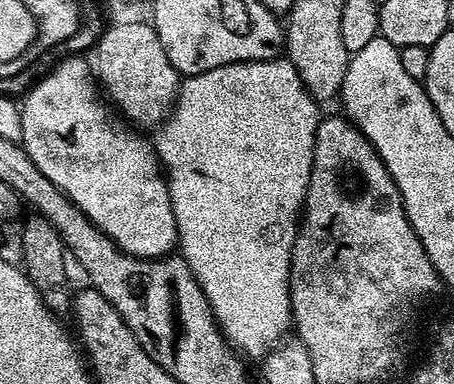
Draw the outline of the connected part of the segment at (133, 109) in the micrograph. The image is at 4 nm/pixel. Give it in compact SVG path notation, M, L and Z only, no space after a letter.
M123 21L120 25L108 24L99 36L99 42L87 50L85 60L100 90L106 94L110 104L128 122L136 121L136 123L131 122L136 126L152 125L155 127L171 112L171 106L181 84L181 74L175 70L173 63L169 63L169 55L165 55L165 47L161 47L161 39L157 35L154 24L147 22L146 25L143 21Z

